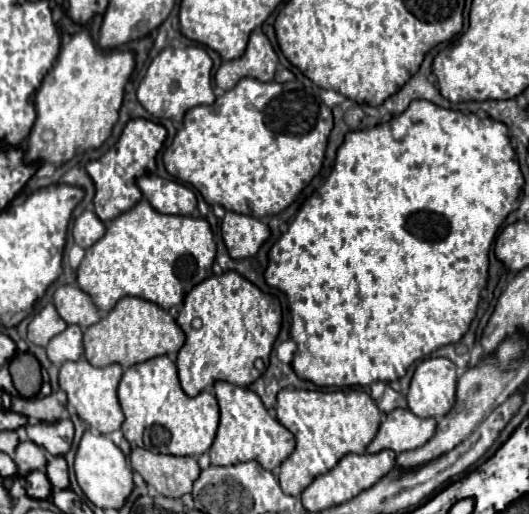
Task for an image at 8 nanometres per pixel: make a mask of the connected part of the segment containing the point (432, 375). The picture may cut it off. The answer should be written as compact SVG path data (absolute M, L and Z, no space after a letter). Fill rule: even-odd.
M445 357L423 359L411 379L407 405L417 417L437 417L449 413L455 403L457 367Z

